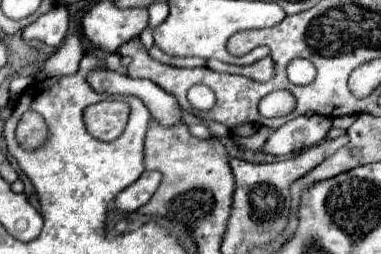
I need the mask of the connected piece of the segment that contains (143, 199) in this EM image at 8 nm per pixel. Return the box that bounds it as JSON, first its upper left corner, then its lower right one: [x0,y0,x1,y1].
[115,171,162,213]

